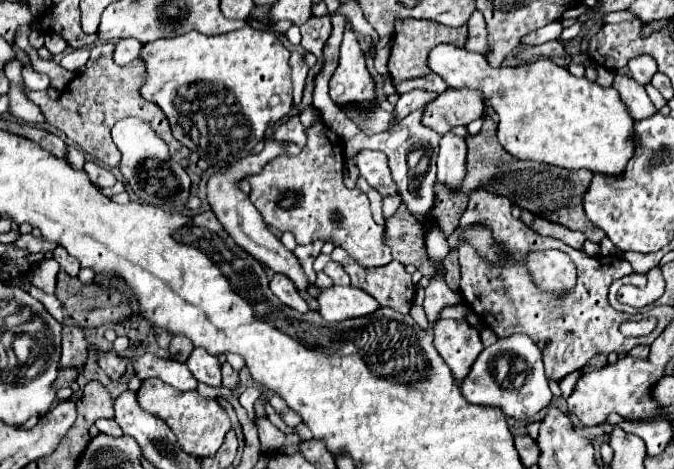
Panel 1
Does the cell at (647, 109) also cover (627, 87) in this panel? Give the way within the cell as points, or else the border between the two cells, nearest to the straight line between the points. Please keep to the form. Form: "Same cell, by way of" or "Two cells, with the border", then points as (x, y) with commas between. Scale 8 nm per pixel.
Same cell, by way of (639, 96)

